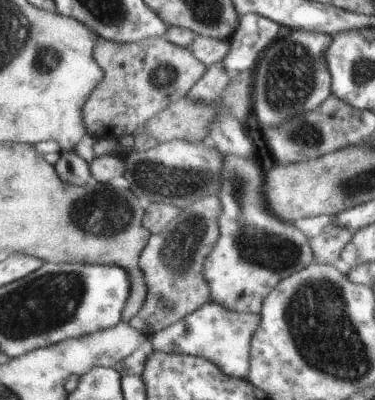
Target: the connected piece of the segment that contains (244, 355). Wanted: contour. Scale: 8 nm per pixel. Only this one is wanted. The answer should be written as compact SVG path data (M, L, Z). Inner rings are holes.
M211 301L211 303L203 305L201 309L197 309L197 312L189 315L189 317L185 317L184 321L179 321L160 332L150 334L148 342L155 351L163 351L163 353L169 355L175 353L175 355L203 357L203 359L209 359L209 361L215 363L219 369L223 370L225 375L248 380L249 373L251 373L253 337L255 337L260 325L261 317L257 313L233 313L233 311L227 311L227 309L221 307L219 303Z

